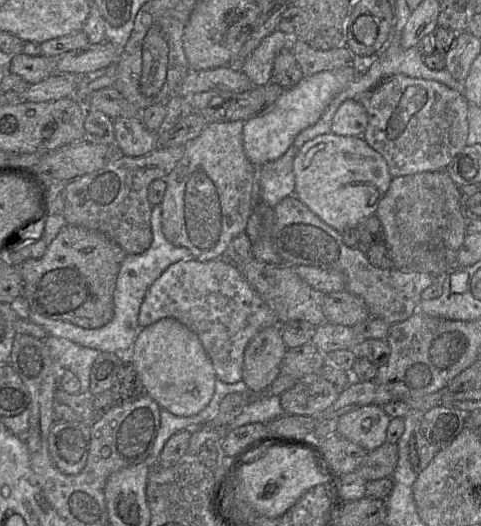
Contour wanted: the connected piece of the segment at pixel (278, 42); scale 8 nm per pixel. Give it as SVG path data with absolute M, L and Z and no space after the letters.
M280 30L267 35L247 60L240 65L240 70L250 79L254 87L271 82L271 71L274 58L279 50L288 47L290 37Z

